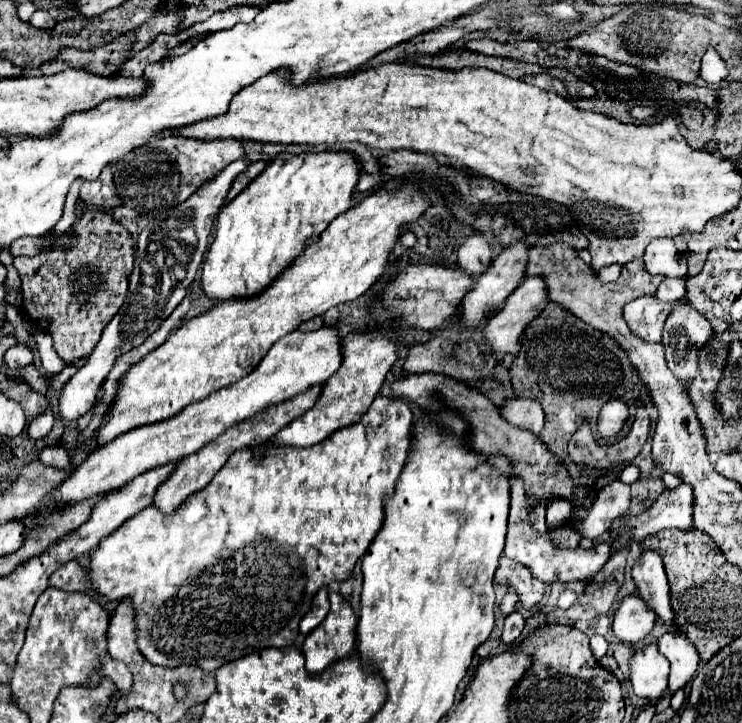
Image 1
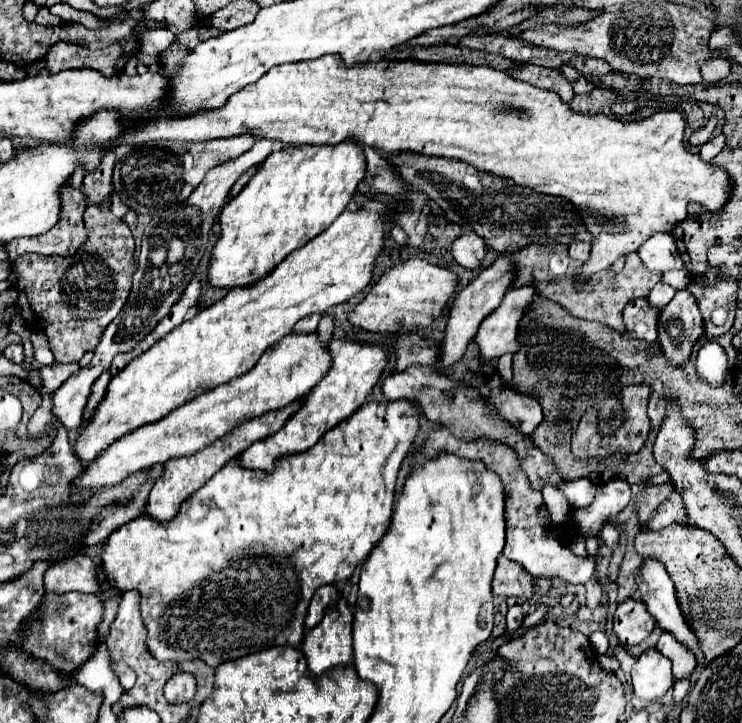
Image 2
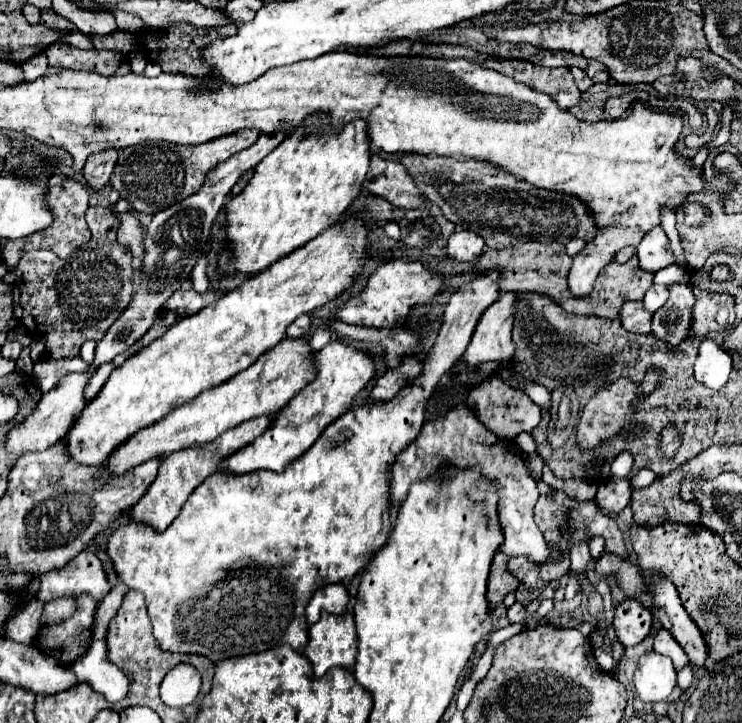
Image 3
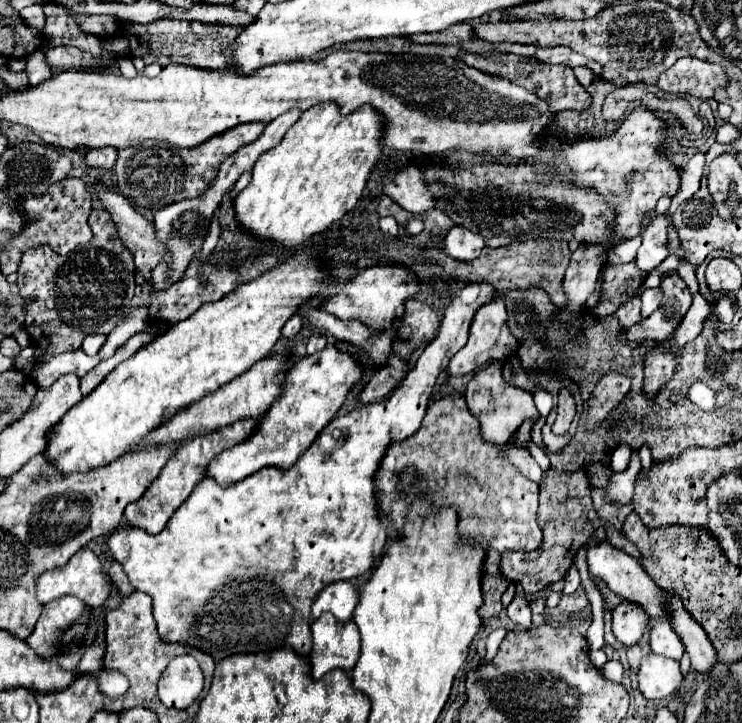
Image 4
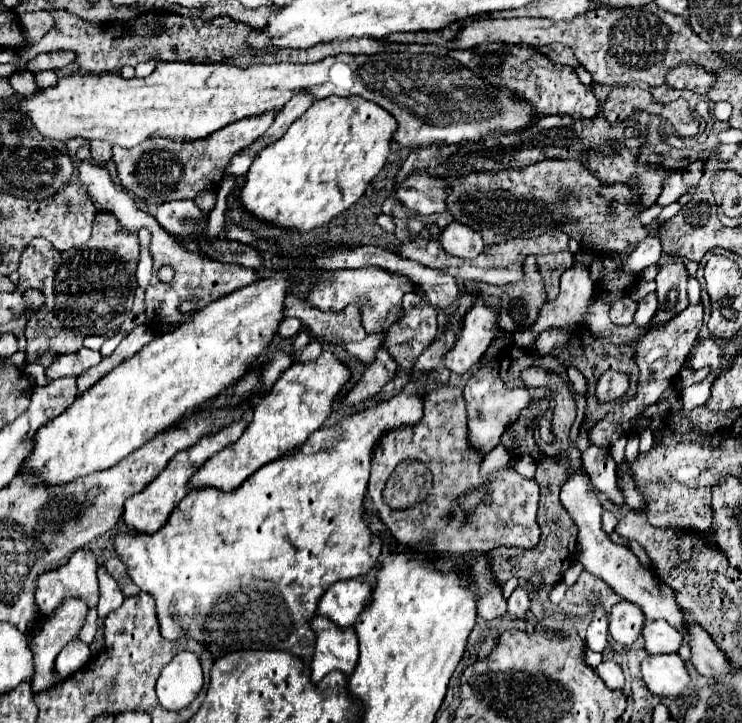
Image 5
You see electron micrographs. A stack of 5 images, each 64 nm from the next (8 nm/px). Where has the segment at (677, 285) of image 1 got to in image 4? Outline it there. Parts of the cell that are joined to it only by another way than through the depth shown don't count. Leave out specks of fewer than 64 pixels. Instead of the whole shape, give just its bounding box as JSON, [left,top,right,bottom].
[640,288,662,318]

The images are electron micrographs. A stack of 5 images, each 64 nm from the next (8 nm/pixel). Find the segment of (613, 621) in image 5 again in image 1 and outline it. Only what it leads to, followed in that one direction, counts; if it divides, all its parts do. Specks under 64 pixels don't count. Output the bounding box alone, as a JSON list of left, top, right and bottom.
[612,596,656,644]

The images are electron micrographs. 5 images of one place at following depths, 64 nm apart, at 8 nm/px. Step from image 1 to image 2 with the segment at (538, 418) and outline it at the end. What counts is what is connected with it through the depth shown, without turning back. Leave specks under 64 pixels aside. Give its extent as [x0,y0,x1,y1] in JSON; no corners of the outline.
[488,390,542,434]

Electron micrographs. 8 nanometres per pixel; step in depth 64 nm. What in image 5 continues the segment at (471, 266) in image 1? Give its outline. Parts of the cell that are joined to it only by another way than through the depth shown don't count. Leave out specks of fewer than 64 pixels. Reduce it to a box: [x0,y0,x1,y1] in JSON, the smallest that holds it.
[440,222,484,258]

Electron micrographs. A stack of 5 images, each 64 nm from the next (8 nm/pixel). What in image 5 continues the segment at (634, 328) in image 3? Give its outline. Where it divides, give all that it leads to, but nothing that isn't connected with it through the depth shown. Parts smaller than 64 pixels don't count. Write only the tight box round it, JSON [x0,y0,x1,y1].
[610,298,636,326]

